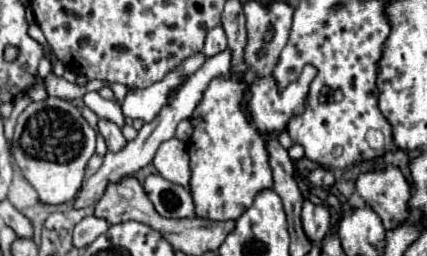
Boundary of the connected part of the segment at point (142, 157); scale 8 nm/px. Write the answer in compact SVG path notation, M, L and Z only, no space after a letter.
M230 48L222 50L222 54L216 54L214 58L206 58L206 62L200 66L200 70L194 72L194 74L180 86L178 92L174 92L174 96L172 96L172 98L168 100L168 104L160 110L160 114L158 114L152 122L144 124L142 130L138 132L138 136L136 136L132 142L128 142L120 152L108 152L108 154L104 156L102 168L100 168L92 178L88 178L88 180L82 184L82 190L78 192L78 198L76 198L76 202L74 202L74 208L84 208L84 206L90 206L90 204L98 202L98 200L102 198L102 194L106 192L106 186L108 186L108 184L118 182L118 180L122 180L122 178L126 178L126 176L134 176L140 168L144 168L146 164L150 164L152 158L154 158L154 154L156 154L156 150L158 150L158 146L174 136L178 122L190 118L190 114L198 108L198 102L202 102L204 92L206 92L206 86L210 84L210 80L216 78L216 76L222 76L222 74L228 74L228 72L230 72Z

